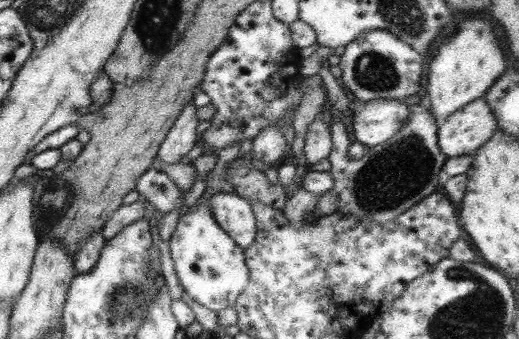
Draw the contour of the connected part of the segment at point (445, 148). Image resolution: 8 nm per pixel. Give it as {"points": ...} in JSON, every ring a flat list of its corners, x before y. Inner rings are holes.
{"points":[[482,99,447,115,437,131,437,146,445,158,472,155,498,130,491,108]]}

